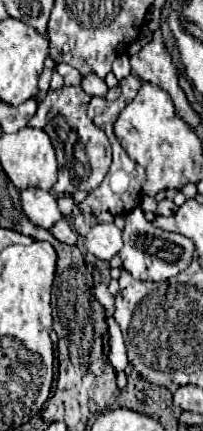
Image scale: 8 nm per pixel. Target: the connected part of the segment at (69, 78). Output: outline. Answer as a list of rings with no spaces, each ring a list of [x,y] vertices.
[[[59,65],[57,73],[65,79],[65,85],[79,85],[81,83],[81,73],[77,73],[77,69],[69,67],[69,65]]]

